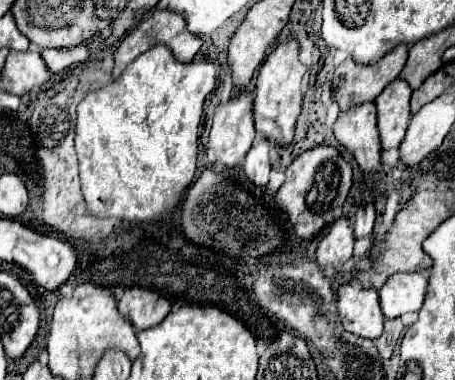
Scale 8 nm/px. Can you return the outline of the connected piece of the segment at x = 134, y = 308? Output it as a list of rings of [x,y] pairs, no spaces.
[[[133,287],[123,293],[117,309],[125,319],[129,319],[135,329],[143,331],[155,327],[157,323],[161,323],[161,319],[165,319],[165,315],[169,313],[169,301],[153,291]]]

